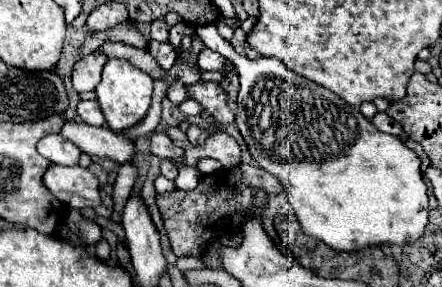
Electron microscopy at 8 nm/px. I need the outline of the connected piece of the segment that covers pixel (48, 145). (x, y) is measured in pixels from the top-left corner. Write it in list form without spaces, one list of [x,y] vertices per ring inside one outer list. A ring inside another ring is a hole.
[[[60,134],[44,136],[38,142],[38,152],[52,164],[62,164],[62,166],[76,166],[82,154],[82,150],[74,142],[60,138]]]

